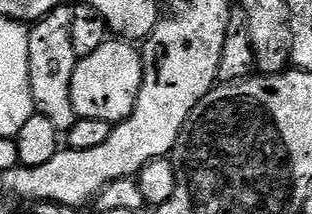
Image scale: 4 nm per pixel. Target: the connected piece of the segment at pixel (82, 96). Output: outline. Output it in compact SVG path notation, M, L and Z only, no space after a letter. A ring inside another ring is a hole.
M106 39L97 51L80 58L75 67L75 75L71 75L71 103L78 117L87 119L103 119L104 121L126 121L135 111L135 103L139 99L139 87L143 83L143 63L141 49L125 39Z

